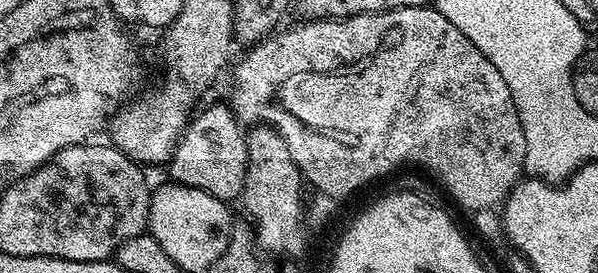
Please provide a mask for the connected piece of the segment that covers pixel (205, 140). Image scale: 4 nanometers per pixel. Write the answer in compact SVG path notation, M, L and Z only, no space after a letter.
M226 104L223 105L211 105L203 110L200 108L192 116L171 153L169 168L170 180L174 184L197 187L217 199L231 203L234 197L236 200L242 194L245 183L247 138L239 118Z

